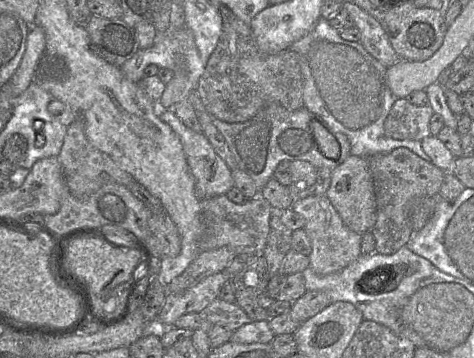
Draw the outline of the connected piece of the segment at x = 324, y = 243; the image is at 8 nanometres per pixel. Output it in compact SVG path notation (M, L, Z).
M313 194L302 199L296 199L291 208L305 219L304 229L312 246L309 255L309 267L315 273L329 275L338 272L361 255L362 234L348 228L327 195Z

